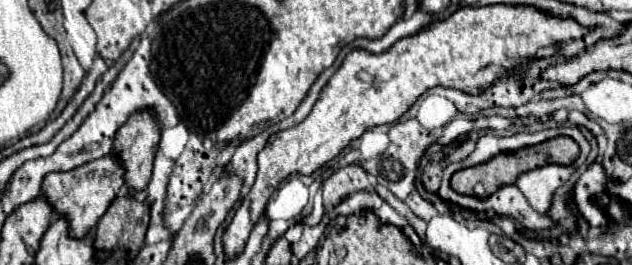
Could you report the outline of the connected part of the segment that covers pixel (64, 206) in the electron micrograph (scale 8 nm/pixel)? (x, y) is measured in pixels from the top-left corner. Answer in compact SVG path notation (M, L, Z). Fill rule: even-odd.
M107 154L103 158L77 166L75 170L47 174L47 178L43 180L43 196L51 202L55 210L59 210L69 218L71 236L81 238L99 222L99 218L105 214L111 200L125 186L123 174L125 174L125 166L119 160L119 154Z

